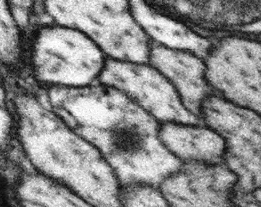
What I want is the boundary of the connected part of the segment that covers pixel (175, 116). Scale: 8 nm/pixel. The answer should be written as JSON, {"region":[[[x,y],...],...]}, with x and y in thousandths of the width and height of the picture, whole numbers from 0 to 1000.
{"region":[[[414,275],[402,314],[375,353],[375,401],[406,415],[441,415],[467,435],[502,478],[513,478],[567,551],[579,551],[605,589],[663,589],[713,609],[770,609],[766,565],[728,541],[701,502],[667,425],[667,411],[586,319],[456,295]]]}

